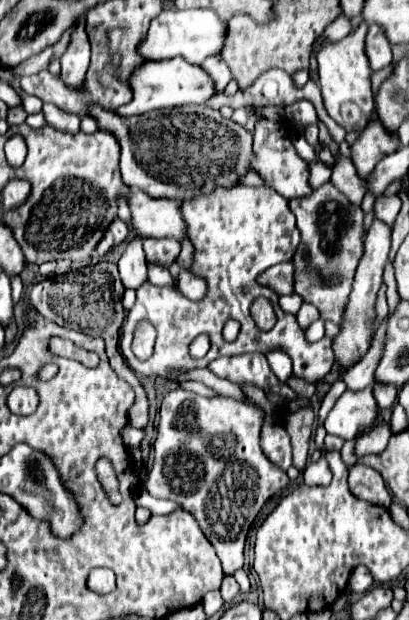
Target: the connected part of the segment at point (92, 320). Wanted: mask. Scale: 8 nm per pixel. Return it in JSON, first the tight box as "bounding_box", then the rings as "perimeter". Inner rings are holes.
{"bounding_box":[29,271,149,429],"perimeter":[[[71,271],[71,273],[65,273],[65,275],[57,275],[57,277],[51,277],[51,279],[43,279],[41,283],[33,285],[31,293],[29,293],[29,299],[31,299],[31,305],[47,319],[55,321],[57,325],[65,327],[65,329],[75,329],[75,331],[81,331],[81,333],[87,333],[87,335],[97,335],[105,341],[105,347],[107,347],[107,357],[109,357],[109,363],[111,367],[115,369],[115,373],[125,379],[137,399],[135,399],[135,407],[131,407],[131,425],[137,427],[137,429],[145,429],[147,423],[149,423],[149,399],[147,399],[147,393],[143,389],[143,385],[139,383],[137,375],[127,367],[127,361],[123,359],[121,351],[119,351],[119,335],[121,335],[121,325],[127,317],[123,305],[121,305],[121,299],[123,299],[123,283],[119,283],[117,277],[103,277],[103,285],[99,281],[99,291],[93,291],[89,287],[89,279],[85,273],[79,273],[79,271]]]}

